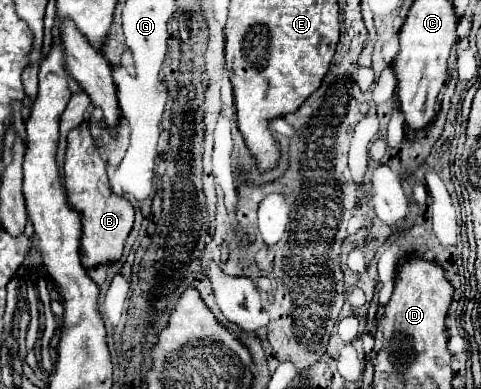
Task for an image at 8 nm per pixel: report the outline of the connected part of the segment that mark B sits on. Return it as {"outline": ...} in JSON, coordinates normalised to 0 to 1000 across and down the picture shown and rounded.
{"outline":[[[168,319],[152,329],[139,350],[139,401],[135,401],[135,488],[139,514],[152,540],[160,540],[173,576],[168,607],[168,674],[177,689],[206,689],[210,679],[235,679],[256,653],[256,627],[277,586],[281,545],[272,519],[256,504],[239,504],[222,437],[218,411],[206,396],[198,360],[185,344],[185,324]]]}

